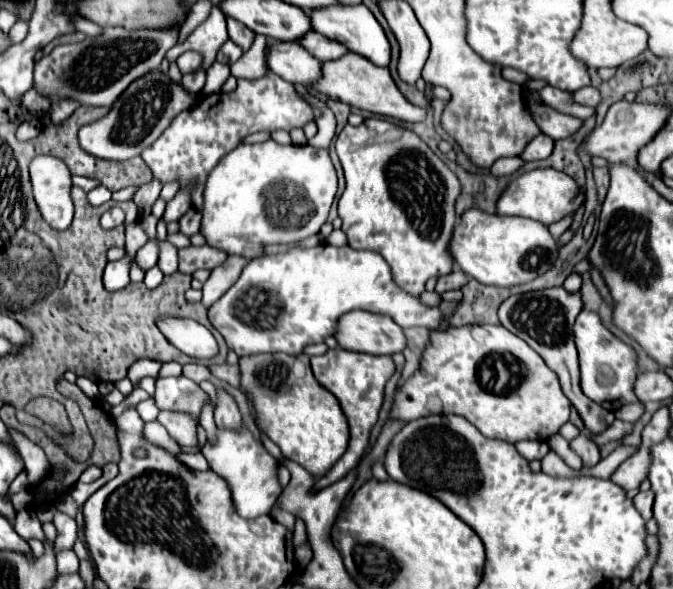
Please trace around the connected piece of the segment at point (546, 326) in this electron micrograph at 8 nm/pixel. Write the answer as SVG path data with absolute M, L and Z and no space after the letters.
M562 286L560 288L546 288L540 292L528 292L528 294L514 294L508 300L502 302L498 316L504 328L520 336L524 342L528 342L542 358L544 362L558 374L564 394L570 398L574 408L578 410L580 418L584 420L584 426L598 434L608 424L614 422L614 412L604 410L600 404L594 404L584 396L580 390L580 376L578 376L578 354L572 340L572 328L574 320L582 310L582 298L580 292L568 292Z

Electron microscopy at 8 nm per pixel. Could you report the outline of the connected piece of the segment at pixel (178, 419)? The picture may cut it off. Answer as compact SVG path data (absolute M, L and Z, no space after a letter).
M162 410L156 418L174 440L178 440L178 444L186 450L194 450L198 448L198 436L196 436L196 418L188 418L188 414L182 412L170 412L170 410Z

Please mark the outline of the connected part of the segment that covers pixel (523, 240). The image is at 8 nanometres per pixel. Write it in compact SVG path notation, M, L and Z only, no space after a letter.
M472 208L462 214L462 222L454 228L450 254L454 256L458 266L480 284L512 288L546 274L558 260L560 246L558 240L552 238L548 226L536 220L486 214Z

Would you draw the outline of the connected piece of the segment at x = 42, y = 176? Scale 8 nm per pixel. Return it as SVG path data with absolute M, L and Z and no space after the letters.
M36 156L30 164L32 192L42 218L58 232L72 224L74 204L70 198L70 170L60 158Z

